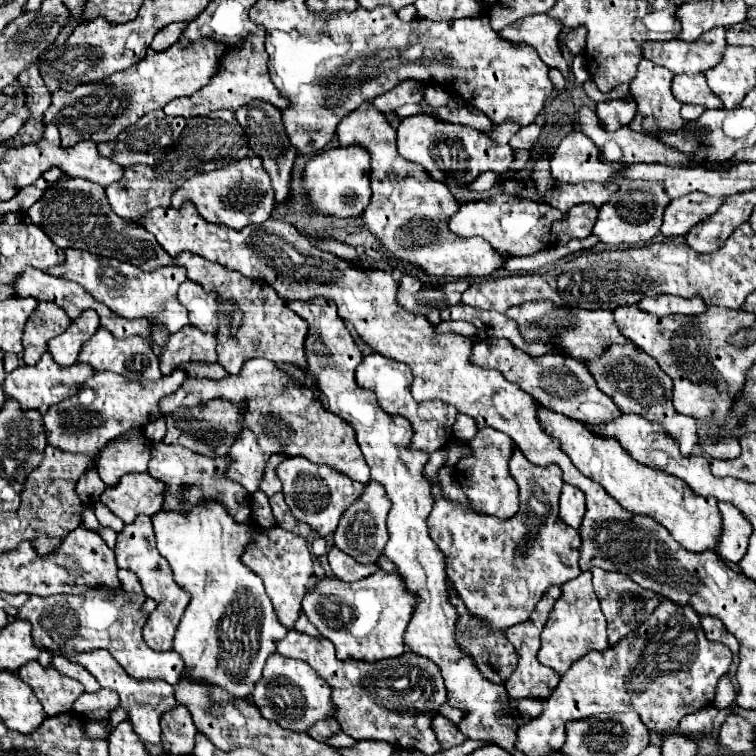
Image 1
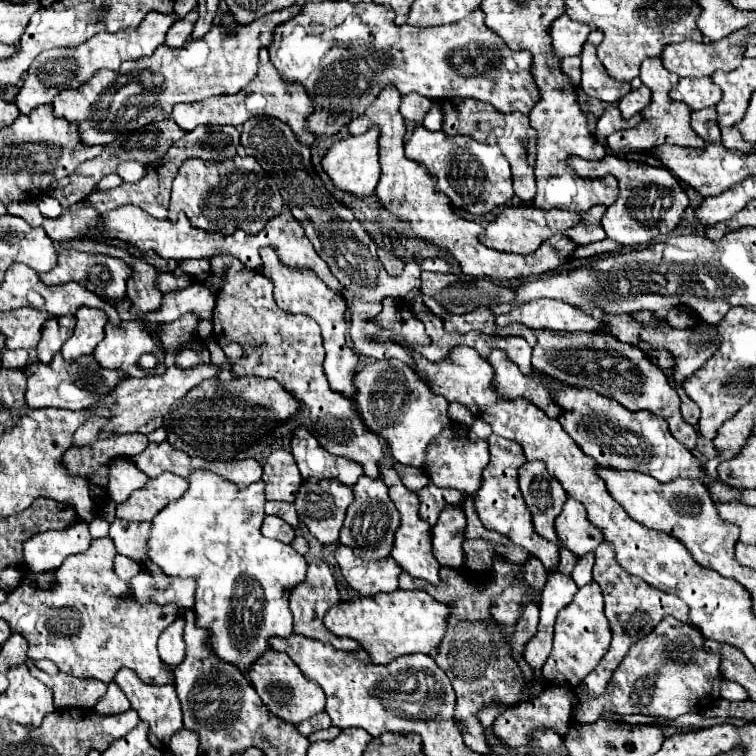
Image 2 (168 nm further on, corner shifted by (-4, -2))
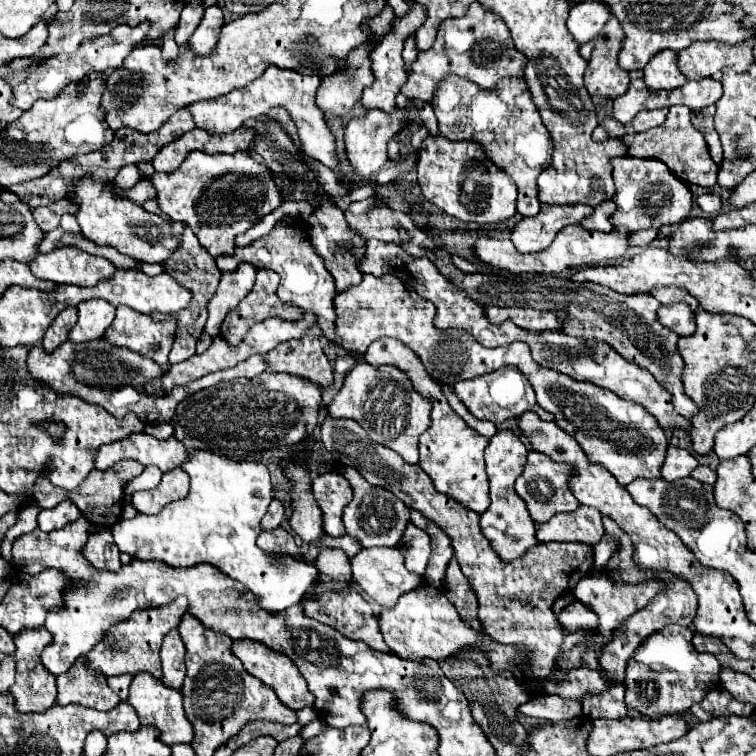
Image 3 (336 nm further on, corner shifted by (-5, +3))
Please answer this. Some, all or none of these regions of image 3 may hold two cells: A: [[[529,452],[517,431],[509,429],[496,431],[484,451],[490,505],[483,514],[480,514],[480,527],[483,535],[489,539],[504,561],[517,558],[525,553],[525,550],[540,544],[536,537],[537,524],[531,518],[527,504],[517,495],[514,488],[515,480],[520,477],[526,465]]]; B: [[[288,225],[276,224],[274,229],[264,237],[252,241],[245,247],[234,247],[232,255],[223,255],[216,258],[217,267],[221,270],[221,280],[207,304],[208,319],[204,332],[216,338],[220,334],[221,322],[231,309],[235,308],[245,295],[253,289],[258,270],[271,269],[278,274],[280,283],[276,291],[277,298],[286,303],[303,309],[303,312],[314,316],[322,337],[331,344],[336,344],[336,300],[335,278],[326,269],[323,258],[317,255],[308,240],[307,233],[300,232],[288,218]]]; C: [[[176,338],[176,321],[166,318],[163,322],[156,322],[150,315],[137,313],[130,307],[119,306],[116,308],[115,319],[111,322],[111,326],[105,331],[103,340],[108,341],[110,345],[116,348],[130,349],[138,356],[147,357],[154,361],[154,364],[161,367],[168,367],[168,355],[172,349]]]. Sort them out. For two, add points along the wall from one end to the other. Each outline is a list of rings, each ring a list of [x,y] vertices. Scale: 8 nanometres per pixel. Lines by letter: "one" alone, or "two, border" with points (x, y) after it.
A: one
B: two, border (257, 270), (249, 262), (243, 261), (232, 271), (222, 274)
C: one

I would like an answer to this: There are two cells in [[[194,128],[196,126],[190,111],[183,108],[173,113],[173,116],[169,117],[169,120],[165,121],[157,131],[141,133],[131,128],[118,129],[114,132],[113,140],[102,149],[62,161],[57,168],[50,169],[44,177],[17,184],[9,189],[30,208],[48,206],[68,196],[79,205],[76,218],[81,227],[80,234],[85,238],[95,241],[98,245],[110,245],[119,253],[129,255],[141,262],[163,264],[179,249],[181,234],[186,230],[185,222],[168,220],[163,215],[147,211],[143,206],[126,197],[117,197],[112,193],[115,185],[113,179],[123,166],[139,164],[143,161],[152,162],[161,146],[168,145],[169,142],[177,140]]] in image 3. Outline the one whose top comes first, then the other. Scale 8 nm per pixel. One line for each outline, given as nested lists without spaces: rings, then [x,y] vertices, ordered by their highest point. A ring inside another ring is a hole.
[[[183,108],[173,113],[173,116],[169,117],[169,120],[165,121],[165,124],[161,125],[161,128],[157,131],[141,133],[131,128],[118,129],[114,132],[113,140],[104,145],[102,149],[62,161],[57,168],[50,169],[44,177],[17,184],[17,186],[12,186],[9,189],[16,193],[20,197],[20,201],[29,205],[30,208],[48,206],[48,204],[53,204],[62,197],[68,196],[68,193],[74,189],[74,184],[80,181],[82,177],[89,177],[99,184],[105,184],[113,182],[114,177],[117,176],[119,169],[123,166],[139,164],[143,161],[152,162],[161,146],[168,145],[169,142],[177,140],[177,138],[184,136],[184,133],[188,133],[194,128],[196,126],[190,111]]]
[[[82,177],[74,184],[68,198],[79,205],[76,218],[81,227],[80,234],[98,245],[110,245],[119,253],[141,262],[163,264],[179,249],[181,234],[186,230],[185,222],[168,220],[163,215],[147,211],[126,197],[117,197],[112,193],[114,185],[114,182],[99,184],[89,177]]]

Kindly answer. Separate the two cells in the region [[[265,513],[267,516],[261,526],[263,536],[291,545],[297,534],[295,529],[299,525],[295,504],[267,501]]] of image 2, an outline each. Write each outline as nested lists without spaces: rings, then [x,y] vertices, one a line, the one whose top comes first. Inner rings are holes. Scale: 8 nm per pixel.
[[[267,501],[265,513],[267,515],[278,516],[278,518],[292,526],[293,529],[296,529],[299,525],[299,518],[294,503]]]
[[[267,515],[264,518],[261,526],[263,536],[271,539],[276,539],[284,544],[291,545],[293,538],[297,534],[292,526],[288,525],[278,516]]]

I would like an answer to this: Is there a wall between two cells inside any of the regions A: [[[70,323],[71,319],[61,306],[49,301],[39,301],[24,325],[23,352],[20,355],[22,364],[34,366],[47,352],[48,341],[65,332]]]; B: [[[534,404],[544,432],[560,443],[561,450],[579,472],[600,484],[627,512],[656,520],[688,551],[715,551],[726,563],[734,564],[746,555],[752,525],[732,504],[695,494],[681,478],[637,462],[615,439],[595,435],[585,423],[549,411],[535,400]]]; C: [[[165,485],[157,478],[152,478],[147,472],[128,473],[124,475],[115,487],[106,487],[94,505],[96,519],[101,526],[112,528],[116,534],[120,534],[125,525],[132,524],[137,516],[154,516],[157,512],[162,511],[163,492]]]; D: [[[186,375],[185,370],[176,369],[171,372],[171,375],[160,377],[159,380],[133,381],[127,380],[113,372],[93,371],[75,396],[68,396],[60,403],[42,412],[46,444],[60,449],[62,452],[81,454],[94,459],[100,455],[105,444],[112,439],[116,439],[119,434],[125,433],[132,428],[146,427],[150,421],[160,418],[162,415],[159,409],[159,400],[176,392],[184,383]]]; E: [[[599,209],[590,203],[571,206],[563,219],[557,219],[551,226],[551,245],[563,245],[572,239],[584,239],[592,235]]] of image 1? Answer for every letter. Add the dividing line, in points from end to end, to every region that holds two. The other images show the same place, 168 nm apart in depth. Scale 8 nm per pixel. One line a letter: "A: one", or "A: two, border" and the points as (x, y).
A: one
B: two, border (719, 501), (716, 505), (722, 526), (719, 531), (718, 541), (714, 547), (715, 550)
C: two, border (99, 502), (102, 502), (125, 524)
D: one
E: one

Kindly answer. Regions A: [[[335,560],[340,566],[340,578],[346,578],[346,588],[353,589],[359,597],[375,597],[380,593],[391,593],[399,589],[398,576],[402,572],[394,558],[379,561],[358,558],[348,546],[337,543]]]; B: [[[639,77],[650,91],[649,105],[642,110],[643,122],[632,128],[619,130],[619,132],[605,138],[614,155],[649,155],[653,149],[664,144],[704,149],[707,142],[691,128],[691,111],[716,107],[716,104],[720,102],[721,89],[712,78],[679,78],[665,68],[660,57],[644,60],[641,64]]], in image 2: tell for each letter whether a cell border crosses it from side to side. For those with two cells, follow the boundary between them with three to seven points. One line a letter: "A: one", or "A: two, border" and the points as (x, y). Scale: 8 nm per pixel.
A: one
B: two, border (679, 78), (669, 89), (668, 95), (676, 101), (682, 101), (691, 110)

